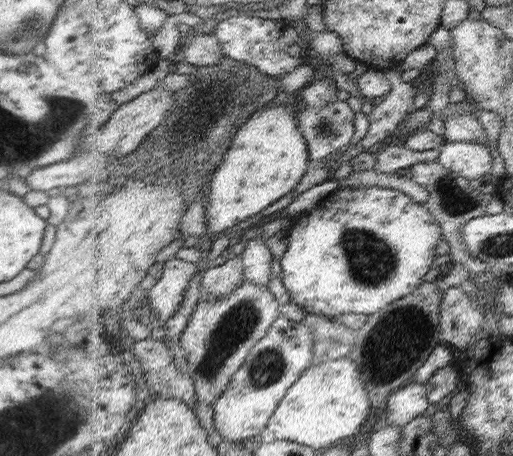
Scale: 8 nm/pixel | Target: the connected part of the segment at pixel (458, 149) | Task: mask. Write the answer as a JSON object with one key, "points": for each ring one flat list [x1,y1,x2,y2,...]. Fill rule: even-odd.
{"points":[[448,140,443,145,440,161,469,180,489,174,495,166,495,156,491,148,485,143,471,141]]}

